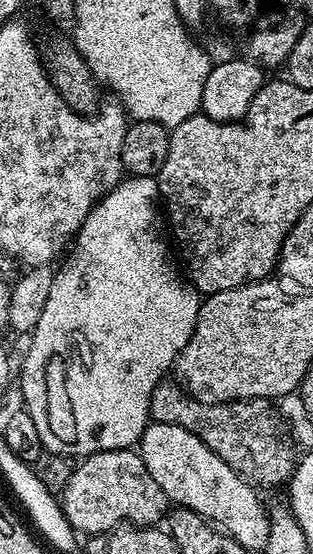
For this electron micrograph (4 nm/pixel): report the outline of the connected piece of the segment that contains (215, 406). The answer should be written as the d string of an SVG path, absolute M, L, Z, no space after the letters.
M168 383L156 385L151 393L152 422L177 424L204 441L217 456L258 486L286 486L297 464L297 454L279 434L279 421L271 410L272 402L265 397L250 397L244 401L205 401L188 395L182 388L174 389Z

